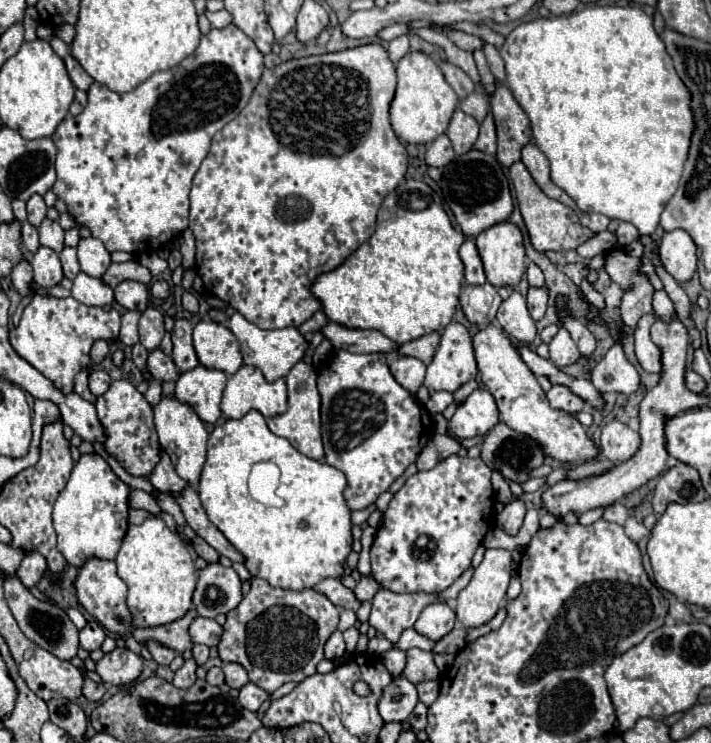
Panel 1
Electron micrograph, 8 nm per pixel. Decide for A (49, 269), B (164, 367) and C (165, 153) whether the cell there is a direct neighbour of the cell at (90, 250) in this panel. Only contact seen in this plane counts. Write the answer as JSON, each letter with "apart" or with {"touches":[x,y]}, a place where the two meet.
{"A":"apart","B":"apart","C":{"touches":[102,243]}}

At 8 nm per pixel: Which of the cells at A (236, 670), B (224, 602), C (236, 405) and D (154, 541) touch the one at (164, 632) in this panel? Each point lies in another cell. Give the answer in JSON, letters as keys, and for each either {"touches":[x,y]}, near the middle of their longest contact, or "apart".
{"A":"apart","B":{"touches":[195,609]},"C":"apart","D":{"touches":[165,624]}}

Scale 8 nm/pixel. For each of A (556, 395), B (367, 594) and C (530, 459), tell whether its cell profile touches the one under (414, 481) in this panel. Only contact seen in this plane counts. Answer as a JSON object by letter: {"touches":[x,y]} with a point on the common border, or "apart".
{"A":"apart","B":{"touches":[376,581]},"C":{"touches":[485,464]}}

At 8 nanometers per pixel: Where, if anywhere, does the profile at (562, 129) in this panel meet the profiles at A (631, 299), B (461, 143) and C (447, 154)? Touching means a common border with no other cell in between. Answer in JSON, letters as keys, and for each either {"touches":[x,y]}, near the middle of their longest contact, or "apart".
{"A":{"touches":[629,254]},"B":"apart","C":"apart"}

